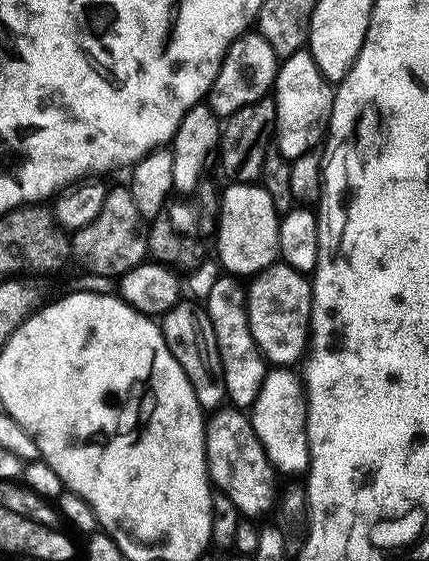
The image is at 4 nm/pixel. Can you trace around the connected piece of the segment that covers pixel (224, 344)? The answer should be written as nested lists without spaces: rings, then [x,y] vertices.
[[[222,274],[211,287],[206,299],[210,326],[214,326],[214,338],[218,342],[218,354],[222,358],[222,370],[226,378],[227,399],[241,410],[251,409],[258,398],[258,390],[264,381],[266,361],[260,347],[254,342],[254,334],[248,321],[248,293],[245,285],[231,274]]]

